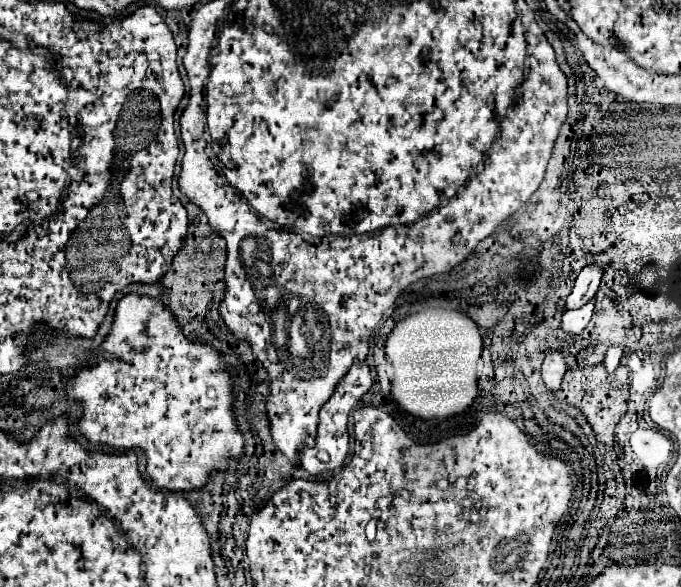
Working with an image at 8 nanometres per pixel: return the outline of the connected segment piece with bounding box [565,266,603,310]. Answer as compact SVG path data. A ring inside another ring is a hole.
M585 266L577 280L575 280L575 286L573 286L573 292L567 296L567 304L565 304L565 310L569 308L579 308L579 306L585 306L597 292L599 288L599 282L601 282L601 268L599 266Z

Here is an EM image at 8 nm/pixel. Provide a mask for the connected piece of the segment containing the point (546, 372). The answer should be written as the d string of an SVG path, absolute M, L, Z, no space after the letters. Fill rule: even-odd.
M549 352L549 354L545 356L543 368L541 368L541 376L543 376L545 386L547 386L551 392L557 392L557 390L559 390L565 372L567 372L565 358L563 358L559 352Z

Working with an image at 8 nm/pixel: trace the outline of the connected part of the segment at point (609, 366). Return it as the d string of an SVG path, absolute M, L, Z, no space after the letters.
M619 346L609 348L609 350L607 350L607 354L605 354L605 360L603 360L605 370L607 370L607 372L615 372L615 368L619 366L621 356L623 356L623 348L619 348Z

